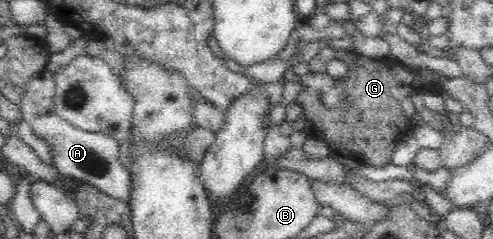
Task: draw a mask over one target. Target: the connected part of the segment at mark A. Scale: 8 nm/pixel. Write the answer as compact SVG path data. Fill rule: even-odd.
M44 70L41 75L34 77L29 82L27 91L18 106L21 109L24 128L33 128L34 132L44 138L51 146L55 172L79 178L100 190L104 196L120 200L130 206L130 202L132 202L132 179L131 174L118 162L118 141L102 134L80 130L62 120L53 111L55 93L53 75L49 70Z

